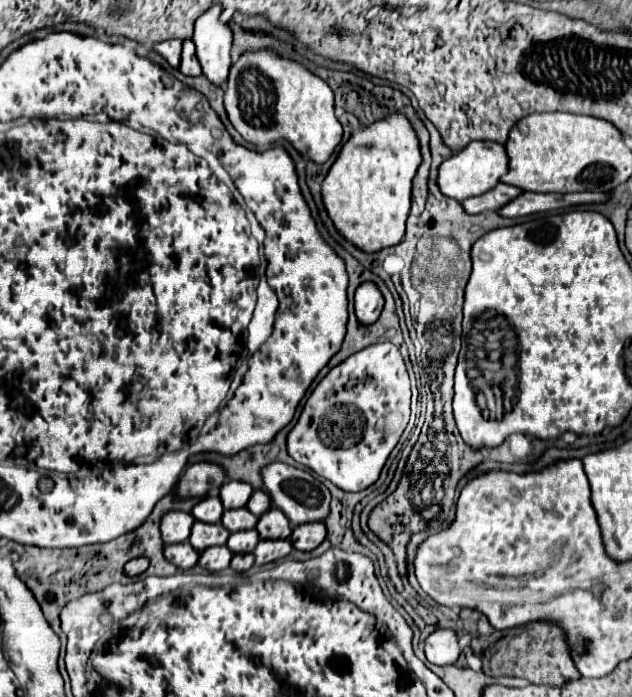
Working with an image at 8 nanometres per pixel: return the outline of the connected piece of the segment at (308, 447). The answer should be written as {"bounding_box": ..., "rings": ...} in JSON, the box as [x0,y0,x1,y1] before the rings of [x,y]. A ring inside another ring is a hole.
{"bounding_box":[287,343,409,491],"rings":[[[379,343],[351,355],[337,367],[333,367],[313,389],[307,399],[297,425],[287,435],[287,453],[301,465],[309,467],[317,475],[329,479],[343,491],[363,491],[379,479],[379,473],[397,445],[403,429],[409,421],[409,375],[405,371],[403,357],[393,343]]]}

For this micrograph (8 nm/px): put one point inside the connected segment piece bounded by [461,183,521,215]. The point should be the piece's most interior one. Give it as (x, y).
(500, 194)

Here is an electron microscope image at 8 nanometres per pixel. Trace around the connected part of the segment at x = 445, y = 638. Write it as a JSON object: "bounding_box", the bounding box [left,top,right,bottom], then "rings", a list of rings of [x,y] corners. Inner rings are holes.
{"bounding_box":[425,629,461,665],"rings":[[[437,629],[435,633],[431,633],[425,641],[425,655],[433,665],[453,665],[461,655],[455,631]]]}

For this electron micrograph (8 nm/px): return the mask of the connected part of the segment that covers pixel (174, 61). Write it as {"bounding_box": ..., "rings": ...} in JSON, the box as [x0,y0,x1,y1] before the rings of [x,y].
{"bounding_box":[151,39,181,67],"rings":[[[169,39],[169,41],[163,41],[163,43],[155,43],[151,47],[155,53],[159,53],[171,67],[179,67],[179,61],[181,61],[181,41],[179,39]]]}

